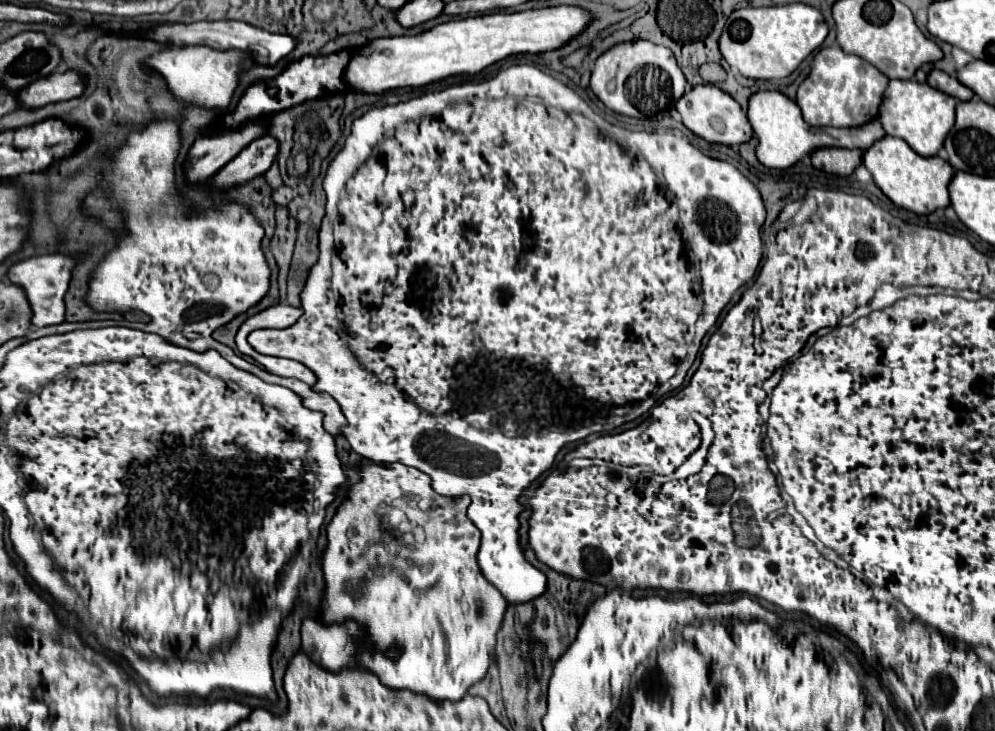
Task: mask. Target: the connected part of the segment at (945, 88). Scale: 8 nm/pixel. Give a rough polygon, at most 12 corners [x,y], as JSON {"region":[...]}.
{"region":[[933,70],[927,82],[945,94],[967,102],[975,96],[957,78]]}

